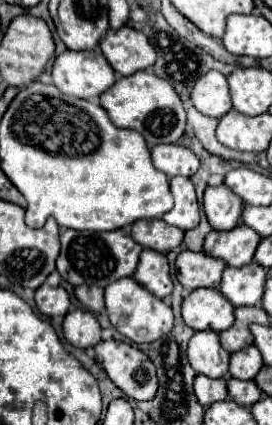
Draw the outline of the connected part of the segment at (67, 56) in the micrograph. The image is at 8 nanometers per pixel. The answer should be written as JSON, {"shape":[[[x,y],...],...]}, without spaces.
{"shape":[[[65,51],[53,61],[53,85],[65,95],[97,99],[115,83],[115,71],[101,51]]]}

